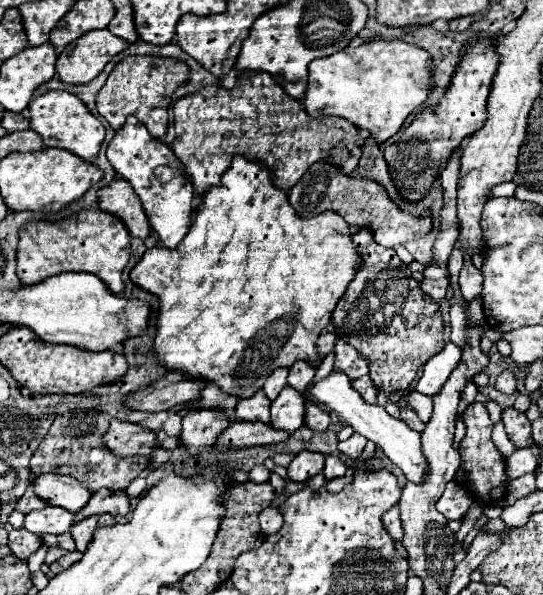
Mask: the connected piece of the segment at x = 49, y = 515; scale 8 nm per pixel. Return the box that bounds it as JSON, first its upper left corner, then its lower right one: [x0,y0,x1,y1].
[24,506,74,534]

